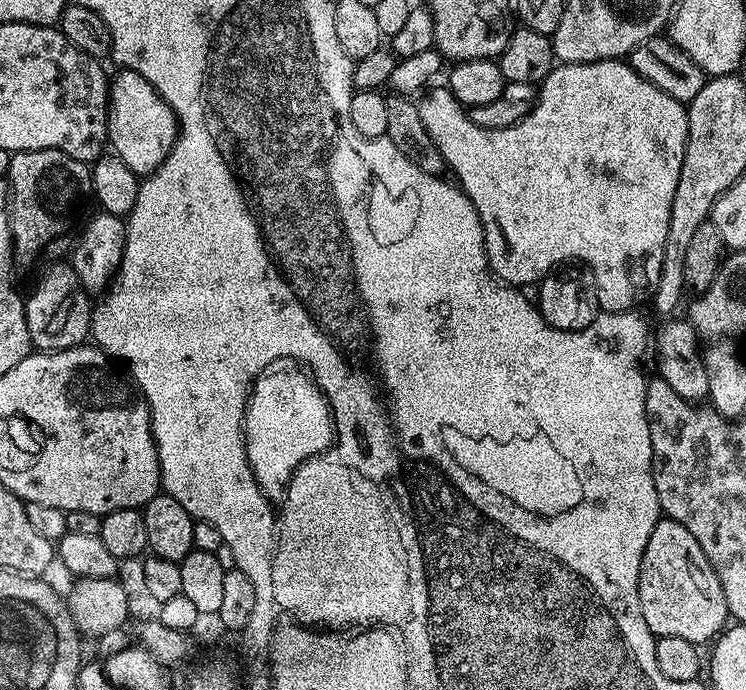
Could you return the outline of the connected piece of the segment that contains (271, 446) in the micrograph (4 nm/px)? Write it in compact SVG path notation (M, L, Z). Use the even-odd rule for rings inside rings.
M289 356L270 362L252 381L242 427L252 477L269 502L283 501L298 466L311 456L329 451L336 436L334 413L325 389L309 375L305 365Z

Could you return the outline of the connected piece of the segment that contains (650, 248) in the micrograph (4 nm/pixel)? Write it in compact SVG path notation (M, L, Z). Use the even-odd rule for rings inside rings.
M623 59L618 60L599 60L598 62L590 62L589 64L561 64L557 63L550 75L542 81L538 86L536 94L536 105L530 110L530 114L526 114L526 118L522 118L514 126L509 128L499 128L498 130L482 130L478 126L474 126L474 122L469 118L463 104L459 104L447 87L440 86L433 92L425 91L419 97L420 117L422 118L422 126L426 126L426 134L430 134L430 138L434 138L434 146L438 146L438 150L442 154L445 165L453 172L455 183L468 195L470 202L474 206L474 210L478 210L478 218L482 222L482 230L484 231L484 249L488 255L488 267L503 283L509 286L524 286L520 284L532 284L544 279L545 274L552 271L553 268L569 262L579 262L592 269L594 278L596 279L596 293L598 294L598 302L601 309L605 312L626 312L635 309L636 304L640 304L649 299L650 293L655 289L658 282L658 274L662 270L662 246L666 246L666 230L670 226L670 206L674 202L674 190L678 190L678 174L682 170L682 158L686 150L686 142L688 141L688 109L681 104L679 100L670 98L670 94L665 94L663 90L658 90L658 86L654 86L654 82L650 82L646 78L642 78L642 74L638 74Z

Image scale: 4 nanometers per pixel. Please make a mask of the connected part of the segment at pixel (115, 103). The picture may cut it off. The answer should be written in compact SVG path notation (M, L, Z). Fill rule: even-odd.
M120 68L117 73L108 85L108 144L137 177L143 178L167 158L178 135L178 121L148 80L128 68Z

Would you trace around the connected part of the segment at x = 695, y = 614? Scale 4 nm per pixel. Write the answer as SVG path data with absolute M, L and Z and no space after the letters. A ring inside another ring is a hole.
M667 518L656 523L650 542L646 542L638 578L638 602L653 636L686 638L686 642L697 646L715 641L730 620L722 582L718 582L718 574L702 554L702 546L686 526Z

